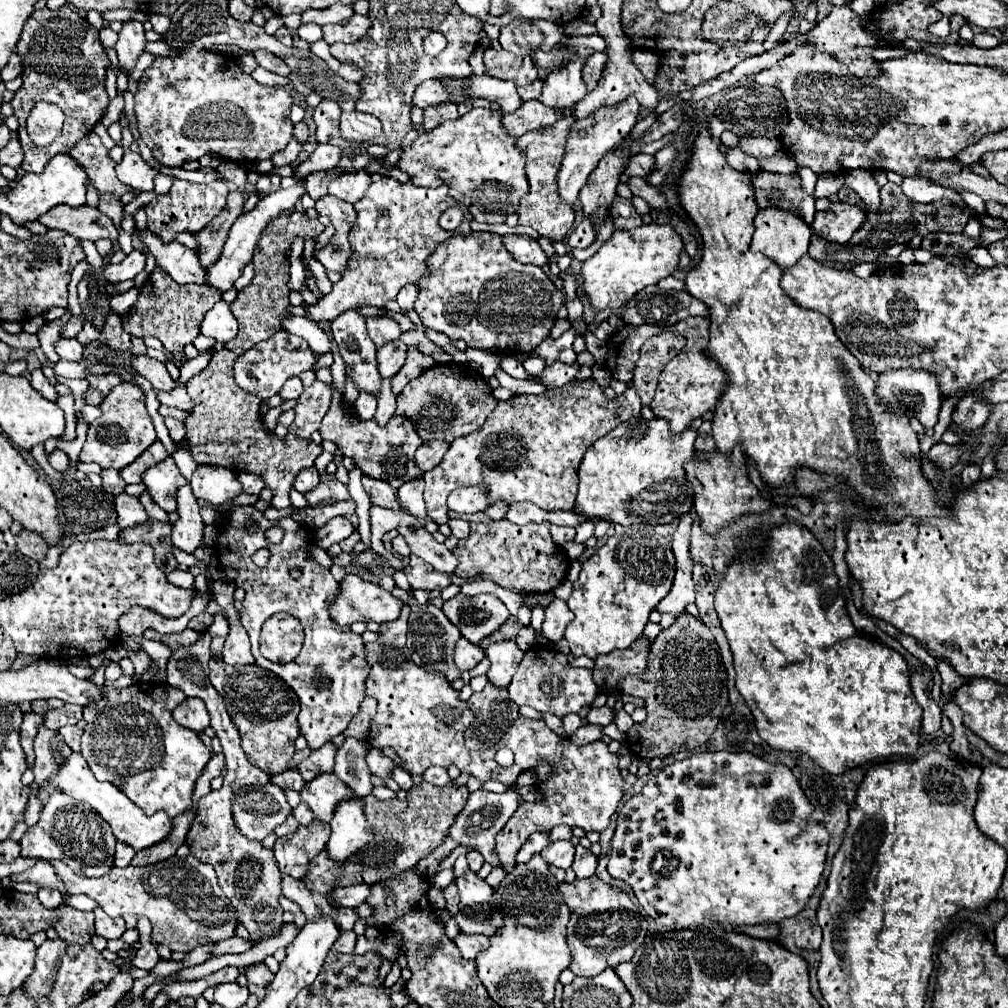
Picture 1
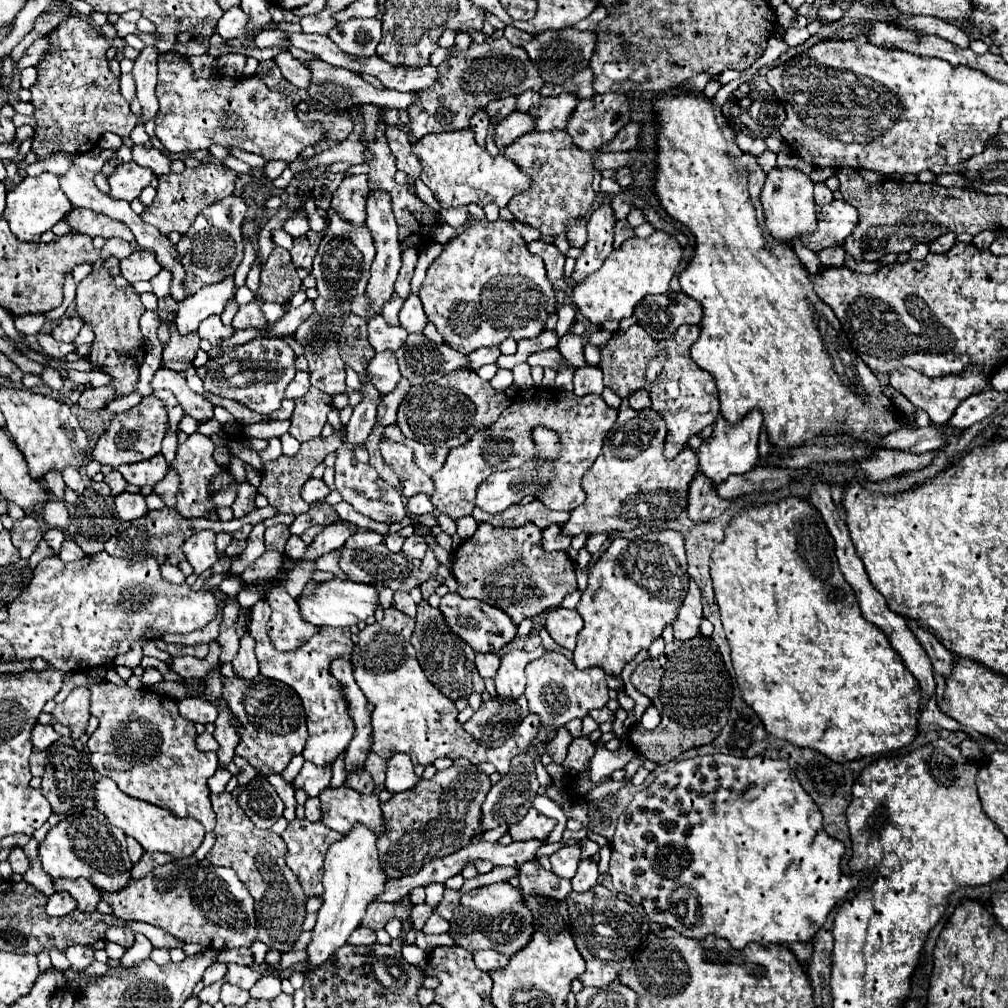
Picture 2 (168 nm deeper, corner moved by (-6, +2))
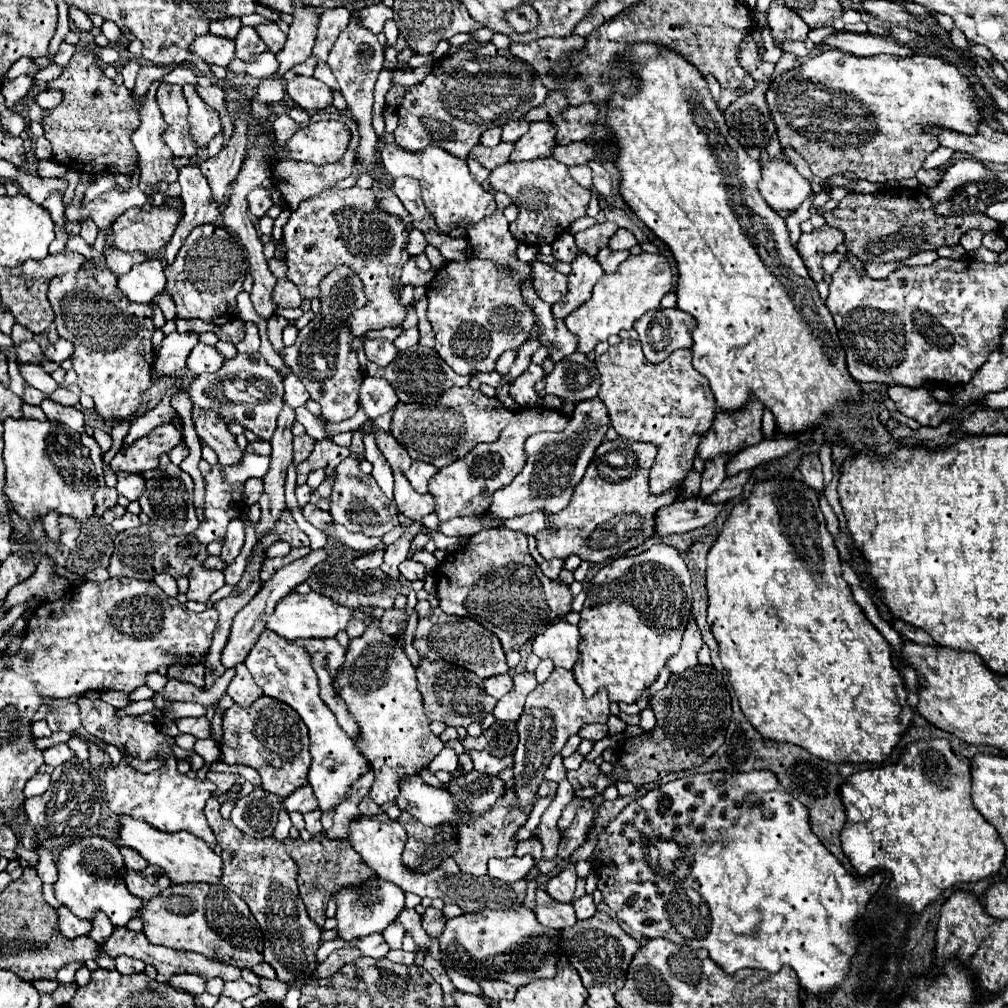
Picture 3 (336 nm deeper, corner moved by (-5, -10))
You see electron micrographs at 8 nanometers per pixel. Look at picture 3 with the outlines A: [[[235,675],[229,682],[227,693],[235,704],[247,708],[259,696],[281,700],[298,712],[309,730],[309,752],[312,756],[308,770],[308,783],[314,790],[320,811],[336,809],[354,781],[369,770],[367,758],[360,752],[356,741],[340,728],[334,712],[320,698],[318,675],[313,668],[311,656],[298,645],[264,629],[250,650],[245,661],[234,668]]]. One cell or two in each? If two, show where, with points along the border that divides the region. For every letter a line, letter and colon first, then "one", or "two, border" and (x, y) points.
A: two, border (245, 661), (250, 675), (263, 694)

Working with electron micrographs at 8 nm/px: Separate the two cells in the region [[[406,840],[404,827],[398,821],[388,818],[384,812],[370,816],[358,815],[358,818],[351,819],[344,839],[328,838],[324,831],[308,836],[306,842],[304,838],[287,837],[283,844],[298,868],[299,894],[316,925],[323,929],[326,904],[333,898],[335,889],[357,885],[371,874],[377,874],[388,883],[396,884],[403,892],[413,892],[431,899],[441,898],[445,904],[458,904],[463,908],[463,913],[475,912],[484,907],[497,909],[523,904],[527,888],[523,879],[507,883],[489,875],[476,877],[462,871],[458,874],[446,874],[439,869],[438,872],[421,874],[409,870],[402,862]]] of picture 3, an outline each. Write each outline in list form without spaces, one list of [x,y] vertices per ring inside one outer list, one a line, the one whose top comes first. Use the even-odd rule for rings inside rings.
[[[386,813],[377,815],[358,815],[358,818],[349,821],[349,829],[345,842],[356,850],[362,860],[378,877],[396,884],[403,892],[413,892],[420,897],[431,899],[441,898],[445,904],[458,904],[463,908],[463,913],[475,912],[481,908],[503,908],[511,905],[521,906],[525,900],[526,881],[523,879],[514,883],[501,882],[489,875],[471,876],[460,871],[458,874],[446,874],[441,869],[438,872],[417,873],[408,869],[402,862],[402,851],[407,840],[404,827],[396,820],[388,818]]]
[[[324,831],[308,836],[306,842],[304,838],[287,837],[283,844],[286,852],[294,859],[298,868],[297,883],[300,897],[306,905],[310,918],[316,922],[320,929],[323,929],[325,924],[326,904],[333,898],[335,889],[344,888],[346,885],[357,885],[366,880],[366,877],[375,874],[364,863],[362,856],[353,850],[344,839],[328,838]]]

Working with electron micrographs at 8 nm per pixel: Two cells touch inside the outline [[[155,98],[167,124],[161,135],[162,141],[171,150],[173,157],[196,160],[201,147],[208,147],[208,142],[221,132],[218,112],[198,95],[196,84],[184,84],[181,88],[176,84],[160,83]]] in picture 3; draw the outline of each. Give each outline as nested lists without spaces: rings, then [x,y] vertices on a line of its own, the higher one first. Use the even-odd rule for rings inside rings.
[[[160,83],[155,98],[167,124],[161,135],[162,141],[171,150],[173,157],[196,160],[201,147],[191,134],[189,106],[183,88],[176,84]]]
[[[184,84],[183,94],[189,106],[191,134],[200,147],[208,147],[208,142],[221,132],[219,114],[198,95],[196,84]]]

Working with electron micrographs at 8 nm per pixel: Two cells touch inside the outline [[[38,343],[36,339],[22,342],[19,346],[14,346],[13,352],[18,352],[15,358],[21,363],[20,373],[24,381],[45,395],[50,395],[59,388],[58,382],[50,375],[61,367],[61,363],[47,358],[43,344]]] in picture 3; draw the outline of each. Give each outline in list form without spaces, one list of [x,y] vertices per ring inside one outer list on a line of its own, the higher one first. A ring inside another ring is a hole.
[[[33,339],[29,340],[29,342],[22,342],[19,346],[14,346],[13,352],[18,352],[18,356],[15,355],[16,361],[21,365],[27,363],[39,364],[48,374],[52,374],[54,370],[58,370],[61,367],[61,363],[47,358],[43,344],[38,343],[36,339]]]
[[[27,363],[21,365],[20,373],[27,384],[38,389],[38,391],[42,391],[45,395],[50,395],[59,388],[58,382],[39,364]]]

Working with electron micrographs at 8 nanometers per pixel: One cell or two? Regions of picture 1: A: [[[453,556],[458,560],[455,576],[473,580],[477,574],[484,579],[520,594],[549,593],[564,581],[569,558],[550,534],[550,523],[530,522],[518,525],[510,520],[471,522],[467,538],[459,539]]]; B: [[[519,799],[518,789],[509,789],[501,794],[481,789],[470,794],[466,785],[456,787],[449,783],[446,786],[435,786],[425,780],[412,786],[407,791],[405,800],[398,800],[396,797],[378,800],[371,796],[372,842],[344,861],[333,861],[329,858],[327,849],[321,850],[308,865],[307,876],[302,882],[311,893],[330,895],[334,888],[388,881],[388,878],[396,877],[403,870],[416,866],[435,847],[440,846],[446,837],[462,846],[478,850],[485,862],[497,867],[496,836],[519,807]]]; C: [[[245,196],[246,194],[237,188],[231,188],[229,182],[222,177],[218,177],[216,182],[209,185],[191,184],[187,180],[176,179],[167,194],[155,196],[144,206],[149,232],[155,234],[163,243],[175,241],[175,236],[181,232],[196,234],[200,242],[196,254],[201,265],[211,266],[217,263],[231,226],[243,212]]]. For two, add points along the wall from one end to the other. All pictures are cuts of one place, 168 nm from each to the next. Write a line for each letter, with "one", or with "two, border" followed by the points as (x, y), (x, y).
A: one
B: two, border (470, 794), (448, 828), (448, 836)
C: two, border (231, 188), (220, 212), (196, 235)

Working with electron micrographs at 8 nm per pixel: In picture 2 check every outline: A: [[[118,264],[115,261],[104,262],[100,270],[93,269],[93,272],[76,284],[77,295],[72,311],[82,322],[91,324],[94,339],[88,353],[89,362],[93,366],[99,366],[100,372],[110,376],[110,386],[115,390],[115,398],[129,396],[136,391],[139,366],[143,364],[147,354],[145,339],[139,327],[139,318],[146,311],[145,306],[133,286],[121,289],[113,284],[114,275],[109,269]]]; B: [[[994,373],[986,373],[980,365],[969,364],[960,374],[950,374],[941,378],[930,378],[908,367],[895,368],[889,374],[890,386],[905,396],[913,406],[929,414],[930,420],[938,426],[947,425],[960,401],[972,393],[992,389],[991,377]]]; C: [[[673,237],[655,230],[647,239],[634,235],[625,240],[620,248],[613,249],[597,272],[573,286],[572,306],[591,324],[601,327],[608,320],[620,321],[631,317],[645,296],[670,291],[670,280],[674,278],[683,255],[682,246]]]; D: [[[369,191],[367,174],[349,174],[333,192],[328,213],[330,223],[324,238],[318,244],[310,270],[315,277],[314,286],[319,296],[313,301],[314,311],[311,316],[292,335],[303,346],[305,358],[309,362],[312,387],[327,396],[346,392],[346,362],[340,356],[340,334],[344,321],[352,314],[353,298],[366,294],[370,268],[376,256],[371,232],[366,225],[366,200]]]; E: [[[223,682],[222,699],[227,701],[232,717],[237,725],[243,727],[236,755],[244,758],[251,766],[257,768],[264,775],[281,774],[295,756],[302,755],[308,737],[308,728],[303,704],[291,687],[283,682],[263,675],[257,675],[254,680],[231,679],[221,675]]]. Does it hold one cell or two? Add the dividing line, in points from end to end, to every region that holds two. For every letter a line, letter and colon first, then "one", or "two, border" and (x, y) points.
A: one
B: one
C: one
D: two, border (330, 209), (332, 208), (350, 223), (365, 225)
E: one

